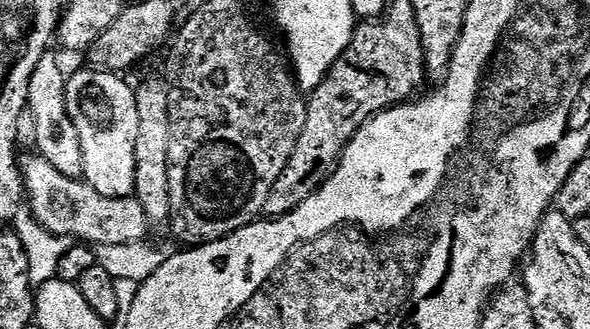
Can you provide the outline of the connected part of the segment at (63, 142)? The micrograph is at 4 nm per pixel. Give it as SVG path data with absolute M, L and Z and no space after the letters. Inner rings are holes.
M48 53L41 57L37 69L31 78L27 105L33 113L33 125L35 126L34 146L39 146L38 154L57 173L61 173L70 179L83 179L83 158L81 157L81 141L77 137L77 129L67 112L67 79L59 68L59 63Z

